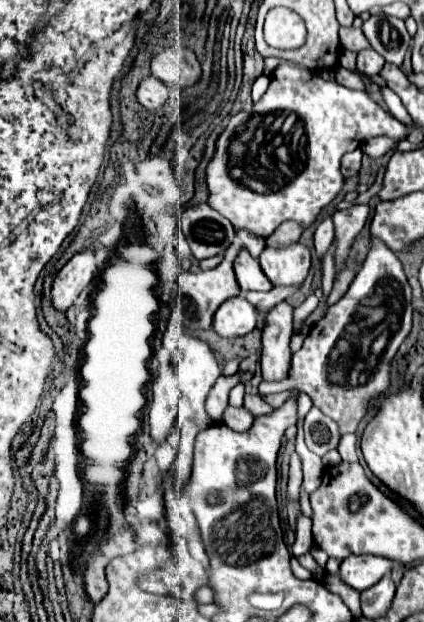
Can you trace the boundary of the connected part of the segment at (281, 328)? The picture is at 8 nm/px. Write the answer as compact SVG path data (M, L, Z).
M283 301L269 311L265 327L261 331L263 379L275 381L287 375L291 367L291 351L289 351L291 335L293 335L293 307L287 301Z

